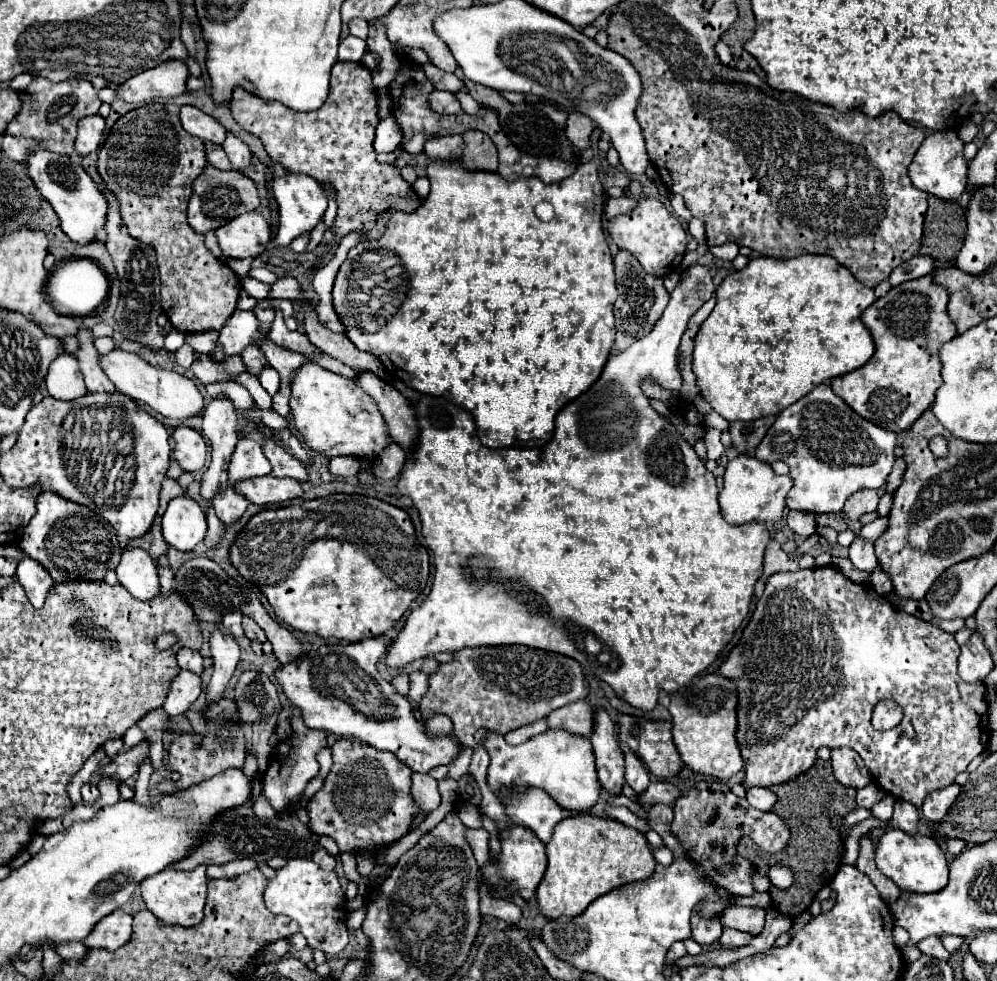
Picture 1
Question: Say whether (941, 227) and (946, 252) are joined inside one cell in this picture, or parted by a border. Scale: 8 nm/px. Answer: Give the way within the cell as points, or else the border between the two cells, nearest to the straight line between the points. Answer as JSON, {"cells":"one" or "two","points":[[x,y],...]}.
{"cells":"one","points":[[943,240]]}

